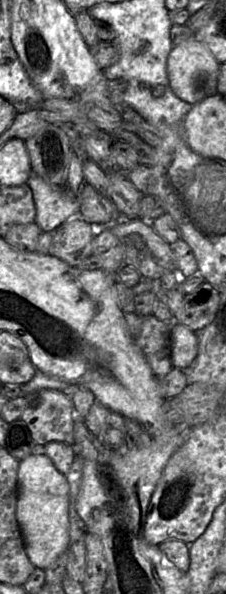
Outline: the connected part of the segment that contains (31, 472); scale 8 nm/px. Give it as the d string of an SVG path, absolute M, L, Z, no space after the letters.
M33 453L19 461L16 518L27 555L35 568L45 570L66 553L70 543L69 485L66 476L56 469L52 460L45 453Z

